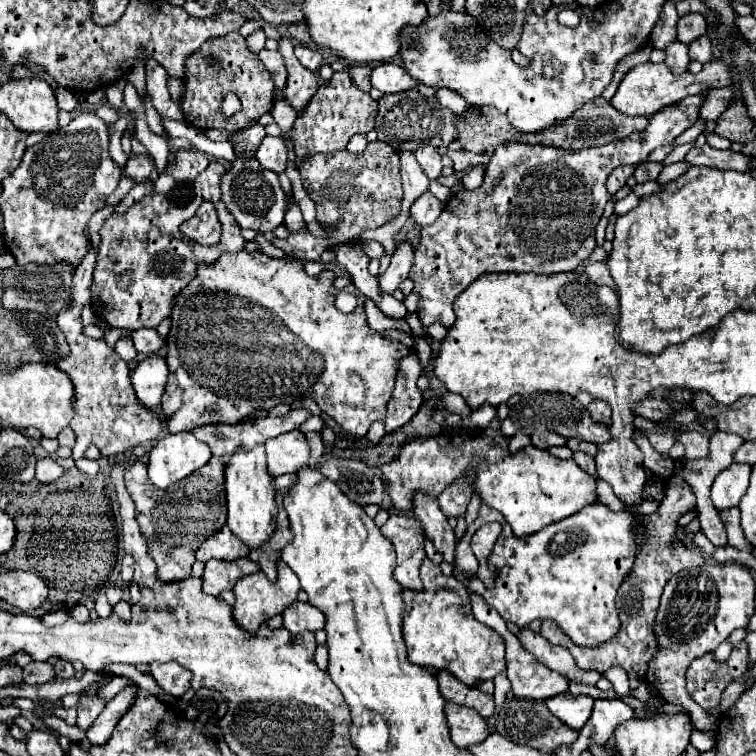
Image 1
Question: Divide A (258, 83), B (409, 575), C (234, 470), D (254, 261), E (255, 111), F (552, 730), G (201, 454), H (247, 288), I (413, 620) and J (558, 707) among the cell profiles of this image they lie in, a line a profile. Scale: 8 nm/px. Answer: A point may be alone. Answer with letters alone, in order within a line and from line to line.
A E
B
C
D H
F
G
I
J

